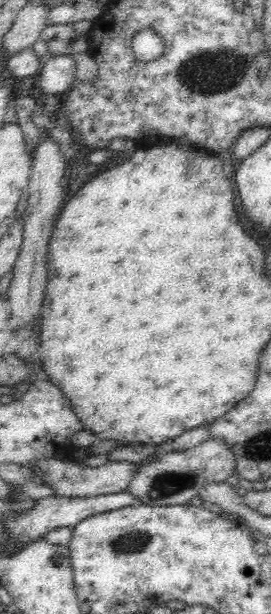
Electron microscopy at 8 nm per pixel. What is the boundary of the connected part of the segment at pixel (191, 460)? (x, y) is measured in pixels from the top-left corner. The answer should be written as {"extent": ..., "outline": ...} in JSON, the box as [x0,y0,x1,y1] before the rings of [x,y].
{"extent":[127,438,236,506],"outline":[[[208,438],[187,451],[169,451],[163,457],[159,457],[157,461],[150,464],[143,464],[138,472],[133,476],[133,479],[127,485],[127,492],[133,494],[139,504],[149,506],[172,506],[179,504],[187,504],[188,501],[201,491],[201,487],[205,487],[210,483],[225,482],[227,477],[234,475],[236,458],[233,451],[227,446],[227,443],[217,438]]]}

